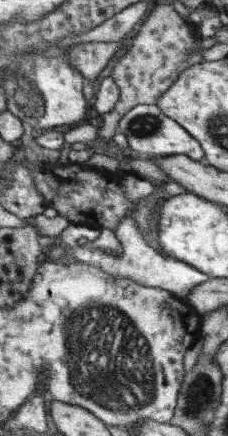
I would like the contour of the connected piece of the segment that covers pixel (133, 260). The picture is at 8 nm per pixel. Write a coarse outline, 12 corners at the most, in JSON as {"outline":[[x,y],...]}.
{"outline":[[132,215],[114,233],[123,255],[61,236],[75,261],[186,300],[206,274],[146,245]]}

